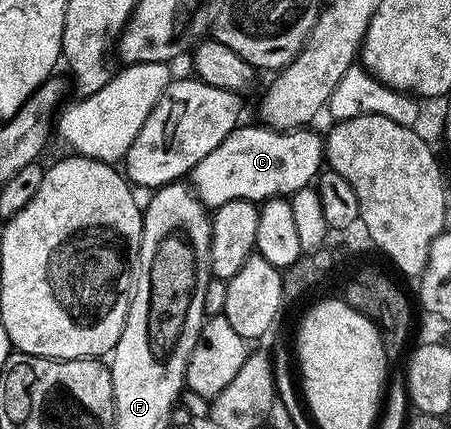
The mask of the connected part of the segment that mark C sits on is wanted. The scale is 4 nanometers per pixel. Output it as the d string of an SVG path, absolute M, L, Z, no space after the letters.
M240 125L192 169L189 176L190 186L195 196L203 202L204 207L214 209L225 205L229 201L248 199L250 203L259 205L268 199L290 197L295 195L302 187L312 186L320 174L325 163L325 139L322 134L311 131L315 129L300 129L298 131L274 131L272 127L258 125L259 127L246 127Z

